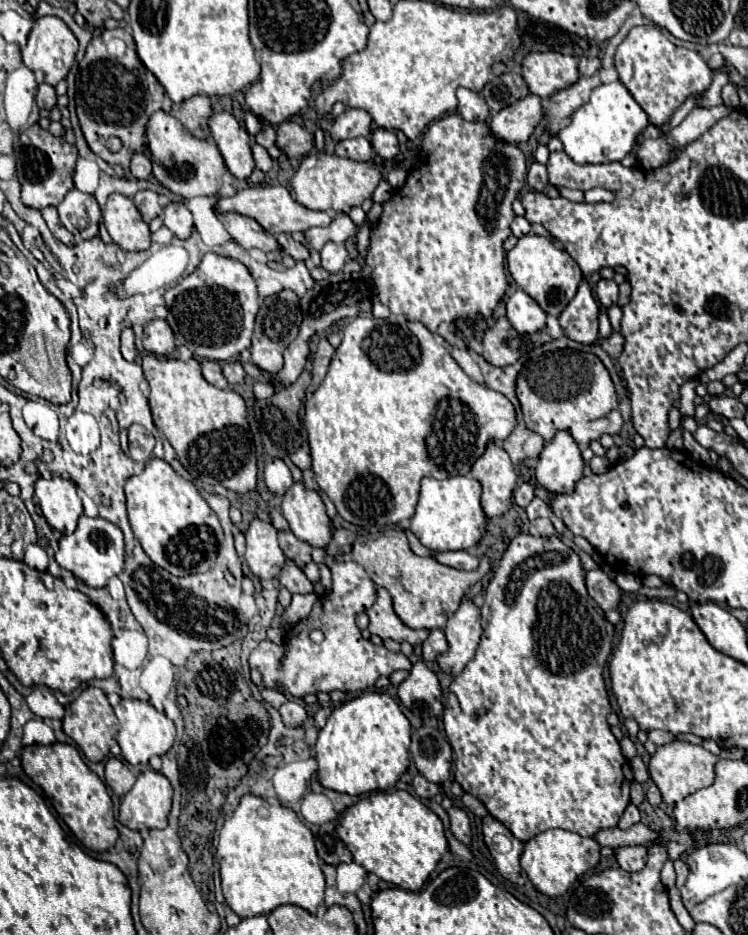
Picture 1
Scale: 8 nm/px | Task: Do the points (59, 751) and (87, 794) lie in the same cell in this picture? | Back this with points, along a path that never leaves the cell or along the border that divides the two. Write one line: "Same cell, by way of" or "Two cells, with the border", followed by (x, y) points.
Same cell, by way of (74, 773)

